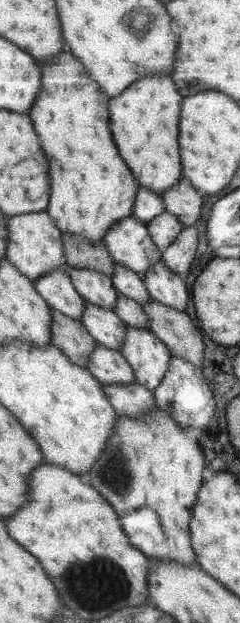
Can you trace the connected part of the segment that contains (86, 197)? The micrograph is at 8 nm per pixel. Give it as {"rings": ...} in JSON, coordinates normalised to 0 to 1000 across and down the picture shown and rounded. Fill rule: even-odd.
{"rings":[[[283,79],[217,88],[196,98],[158,101],[158,108],[167,144],[117,177],[117,186],[133,193],[167,238],[200,254],[208,321],[188,339],[254,374],[288,372],[375,388],[425,387],[421,382],[463,360],[546,343],[558,311],[575,302],[542,273],[492,250],[450,209],[450,183],[442,183],[450,157],[425,151],[417,138],[367,125],[367,116],[342,109],[333,98],[283,83]]]}

